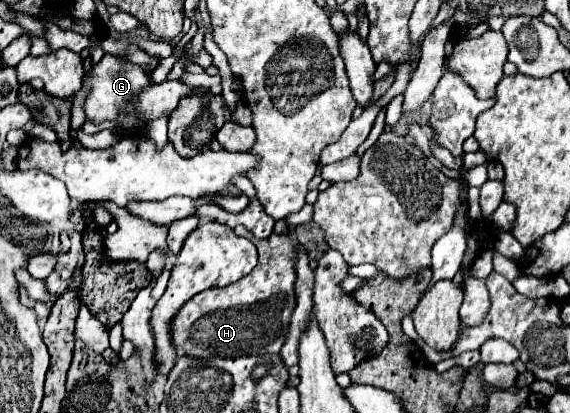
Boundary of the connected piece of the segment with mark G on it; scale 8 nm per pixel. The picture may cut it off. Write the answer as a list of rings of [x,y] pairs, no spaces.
[[[106,53],[100,63],[92,65],[90,71],[82,77],[82,89],[86,91],[84,101],[84,113],[86,121],[90,123],[104,123],[104,121],[116,121],[120,113],[126,113],[128,107],[132,107],[136,119],[142,123],[152,123],[158,117],[168,117],[180,103],[182,97],[188,95],[200,95],[206,91],[206,87],[192,87],[188,83],[182,83],[180,79],[174,81],[162,81],[154,83],[152,75],[146,73],[140,65],[128,61],[126,55],[112,55]]]

